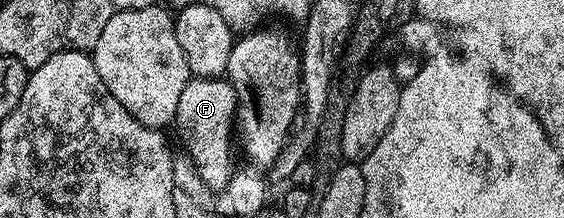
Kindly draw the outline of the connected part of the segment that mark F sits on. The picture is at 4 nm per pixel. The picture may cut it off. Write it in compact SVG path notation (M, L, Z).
M224 76L193 77L187 87L183 87L183 95L179 95L175 130L181 136L184 156L195 163L199 179L203 179L203 183L218 195L228 190L235 172L233 161L229 158L229 131L232 127L234 130L238 109L238 91Z

